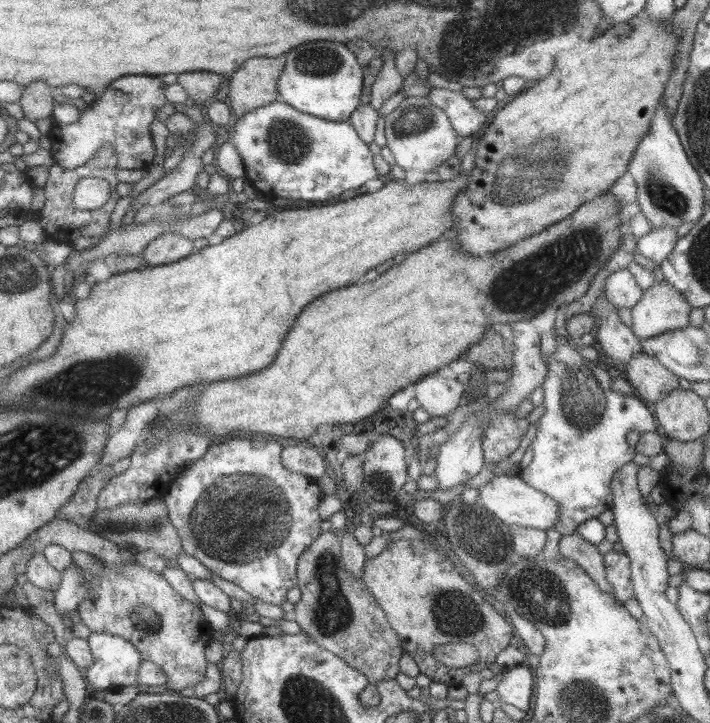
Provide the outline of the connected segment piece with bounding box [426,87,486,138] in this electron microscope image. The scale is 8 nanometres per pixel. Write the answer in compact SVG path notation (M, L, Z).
M431 87L426 96L431 104L445 112L451 127L461 138L475 136L479 126L485 122L486 114L473 107L471 99L465 98L460 91Z

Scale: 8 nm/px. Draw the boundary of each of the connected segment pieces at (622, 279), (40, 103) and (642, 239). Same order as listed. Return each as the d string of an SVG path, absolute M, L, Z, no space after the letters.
M615 270L603 284L603 299L617 309L631 309L641 299L644 290L635 283L633 276L626 270Z
M35 80L27 84L25 88L22 88L19 104L25 119L33 123L41 118L49 117L54 106L51 87L47 86L43 80Z
M676 227L652 228L637 238L636 249L641 256L659 265L673 250L674 242L677 242Z

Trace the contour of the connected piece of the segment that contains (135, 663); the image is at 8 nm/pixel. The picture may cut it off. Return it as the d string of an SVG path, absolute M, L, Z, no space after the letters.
M89 632L86 639L93 655L93 664L83 670L89 692L135 685L142 658L130 642L121 636L101 632Z

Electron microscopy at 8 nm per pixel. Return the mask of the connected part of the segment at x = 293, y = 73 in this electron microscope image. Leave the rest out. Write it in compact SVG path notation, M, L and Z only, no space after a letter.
M317 40L309 44L301 44L287 52L284 61L284 69L277 79L278 99L289 104L291 108L299 112L305 112L311 116L317 116L323 120L333 120L333 122L347 121L349 115L361 100L362 70L361 65L356 62L353 52L349 52L343 44L337 42L327 42L327 40Z

